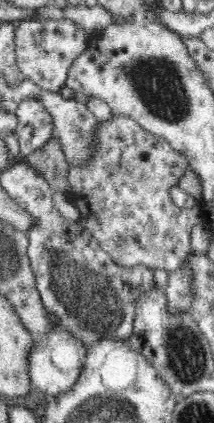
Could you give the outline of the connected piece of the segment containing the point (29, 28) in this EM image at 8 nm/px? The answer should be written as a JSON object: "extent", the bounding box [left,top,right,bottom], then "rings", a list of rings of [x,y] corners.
{"extent":[16,17,92,93],"rings":[[[45,17],[32,18],[16,22],[16,64],[23,75],[33,81],[38,87],[49,92],[61,93],[66,87],[69,69],[79,55],[83,55],[88,49],[88,43],[92,37],[81,30],[79,25],[73,23],[67,17],[59,21],[45,19]]]}

